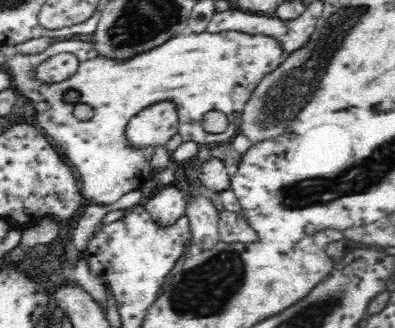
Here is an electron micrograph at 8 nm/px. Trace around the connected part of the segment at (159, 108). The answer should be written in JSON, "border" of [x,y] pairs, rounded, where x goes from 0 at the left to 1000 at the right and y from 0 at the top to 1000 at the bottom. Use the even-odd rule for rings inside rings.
{"border":[[[420,302],[387,311],[380,323],[352,335],[349,348],[324,372],[319,412],[334,430],[334,442],[395,445],[446,415],[451,390],[456,366],[451,366],[446,308]]]}

